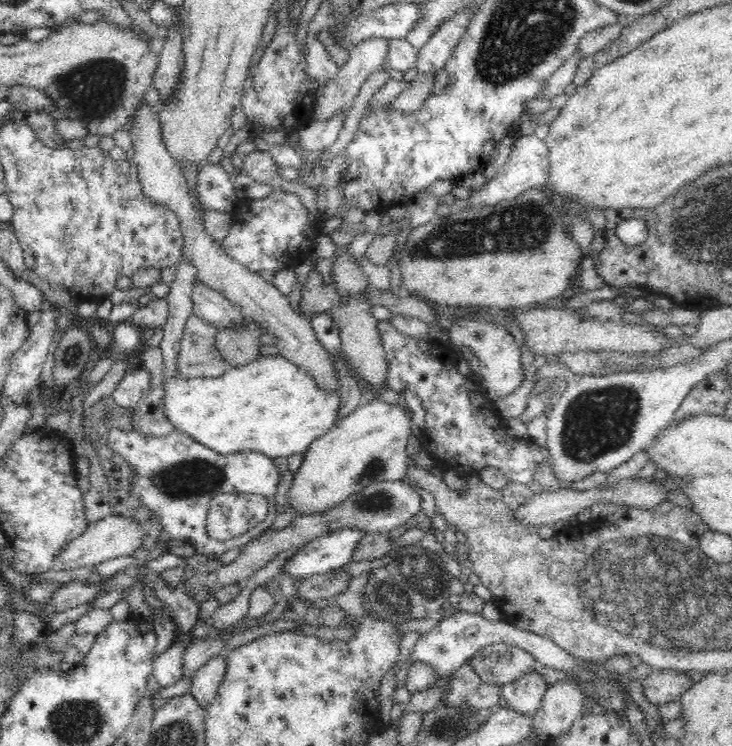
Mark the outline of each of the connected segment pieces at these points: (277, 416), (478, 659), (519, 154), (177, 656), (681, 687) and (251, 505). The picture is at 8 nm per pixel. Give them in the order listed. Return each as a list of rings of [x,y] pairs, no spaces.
[[[185,258],[177,265],[176,278],[171,282],[171,289],[166,297],[169,304],[169,315],[163,326],[163,338],[159,347],[163,352],[163,383],[164,394],[162,406],[168,420],[179,432],[190,436],[200,445],[222,455],[253,451],[269,458],[288,458],[294,454],[306,453],[306,449],[314,440],[327,434],[337,422],[337,410],[340,406],[339,393],[328,394],[300,366],[280,354],[275,356],[260,356],[258,360],[238,368],[228,368],[217,377],[192,377],[183,379],[176,371],[177,355],[182,333],[187,318],[193,313],[191,299],[193,282],[198,279],[195,266]]]
[[[506,643],[492,644],[478,650],[470,663],[482,681],[498,686],[514,682],[534,670],[548,674],[532,653]]]
[[[516,135],[516,140],[505,163],[497,170],[497,173],[480,190],[472,191],[471,197],[466,199],[468,207],[492,206],[506,200],[524,194],[536,186],[545,186],[549,175],[548,147],[545,142],[533,135]]]
[[[174,642],[167,650],[153,658],[152,674],[161,688],[172,686],[181,679],[183,654],[186,645]]]
[[[655,667],[652,669],[653,671],[642,681],[643,694],[652,704],[660,705],[679,701],[682,693],[694,684],[692,679],[680,670]]]
[[[249,493],[218,494],[206,516],[208,537],[213,542],[244,535],[268,515],[268,502],[261,495]]]

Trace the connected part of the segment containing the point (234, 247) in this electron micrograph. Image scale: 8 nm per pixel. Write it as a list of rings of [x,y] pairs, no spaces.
[[[280,188],[259,199],[243,200],[232,214],[229,234],[221,241],[220,247],[226,255],[254,273],[262,270],[275,272],[286,268],[294,269],[306,258],[310,258],[324,220],[317,218],[314,223],[298,196]]]

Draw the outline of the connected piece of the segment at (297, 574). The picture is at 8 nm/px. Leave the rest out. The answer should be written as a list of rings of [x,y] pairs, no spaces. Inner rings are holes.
[[[342,528],[311,540],[288,558],[282,573],[294,580],[304,580],[316,574],[336,571],[352,562],[357,544],[364,535],[365,532],[355,528]]]

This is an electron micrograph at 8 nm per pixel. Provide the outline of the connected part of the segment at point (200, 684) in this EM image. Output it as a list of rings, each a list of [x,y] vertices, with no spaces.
[[[226,656],[210,657],[192,676],[191,693],[200,705],[208,708],[214,700],[226,672]]]

